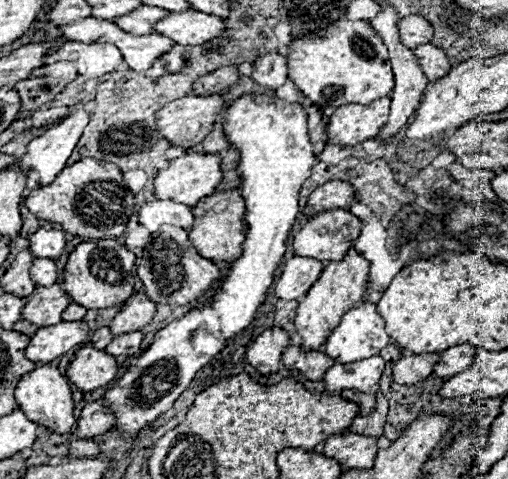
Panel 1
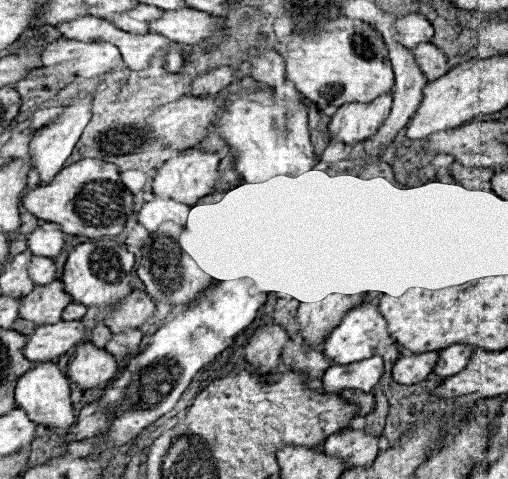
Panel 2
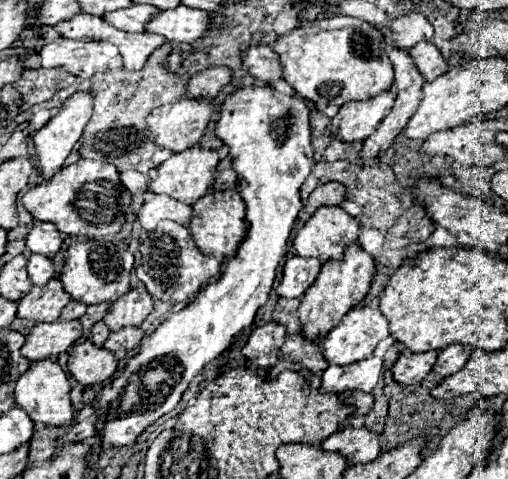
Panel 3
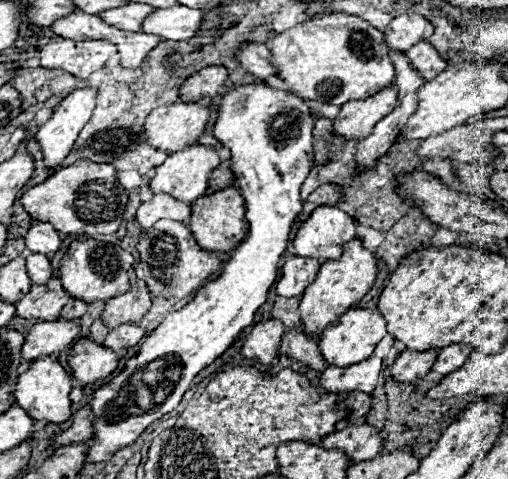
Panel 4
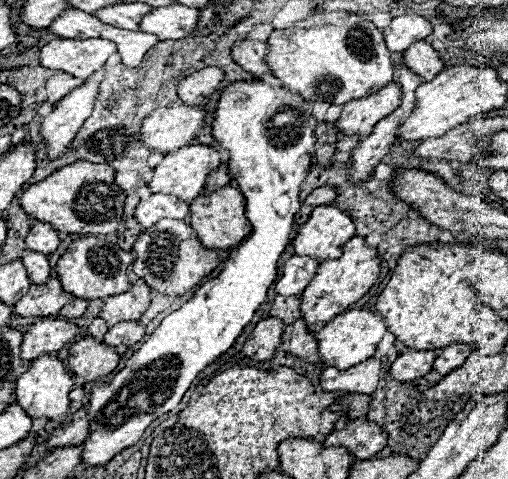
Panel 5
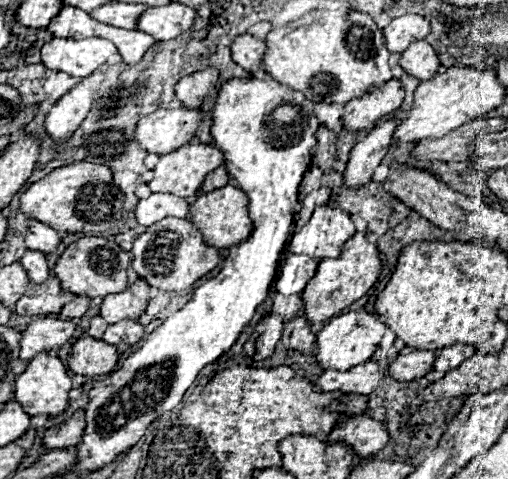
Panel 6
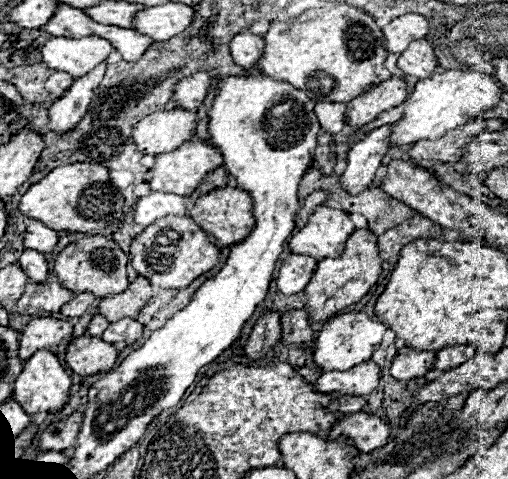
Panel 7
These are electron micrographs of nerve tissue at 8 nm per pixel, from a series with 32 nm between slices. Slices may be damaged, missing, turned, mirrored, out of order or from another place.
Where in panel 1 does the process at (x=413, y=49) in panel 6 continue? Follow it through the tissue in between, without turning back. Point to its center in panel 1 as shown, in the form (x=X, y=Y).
(x=434, y=62)

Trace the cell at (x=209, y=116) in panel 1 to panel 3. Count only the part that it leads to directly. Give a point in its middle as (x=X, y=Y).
(x=179, y=126)

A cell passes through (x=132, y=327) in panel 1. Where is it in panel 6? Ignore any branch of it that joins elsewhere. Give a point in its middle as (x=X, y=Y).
(x=129, y=305)

